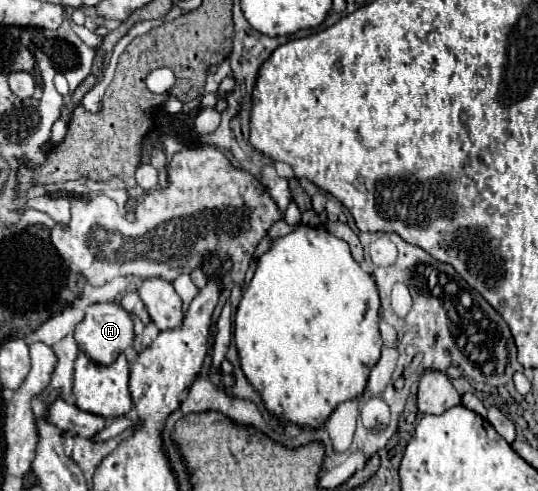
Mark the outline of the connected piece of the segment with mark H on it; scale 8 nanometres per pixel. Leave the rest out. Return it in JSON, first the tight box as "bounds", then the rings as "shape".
{"bounds":[75,303,133,365],"shape":[[[95,303],[85,309],[83,321],[75,327],[75,341],[79,343],[79,349],[85,351],[95,363],[109,365],[113,363],[119,353],[133,347],[133,321],[131,315],[119,305],[119,303]]]}

